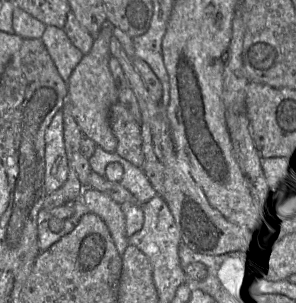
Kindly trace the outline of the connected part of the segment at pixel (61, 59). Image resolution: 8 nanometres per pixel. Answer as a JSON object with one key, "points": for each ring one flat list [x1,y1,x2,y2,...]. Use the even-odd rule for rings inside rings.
{"points":[[46,26,41,40,60,76,68,86,69,78,84,54,72,44,62,28]]}

